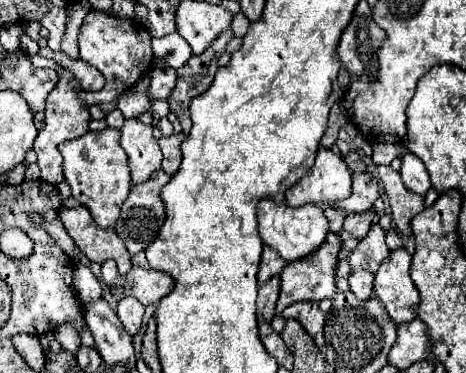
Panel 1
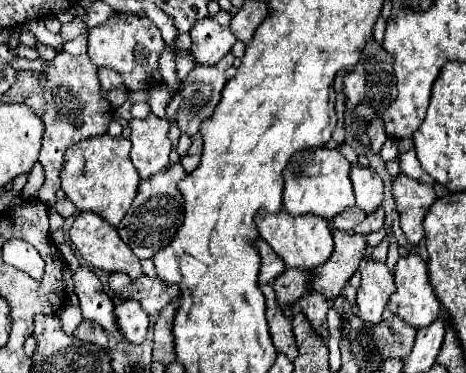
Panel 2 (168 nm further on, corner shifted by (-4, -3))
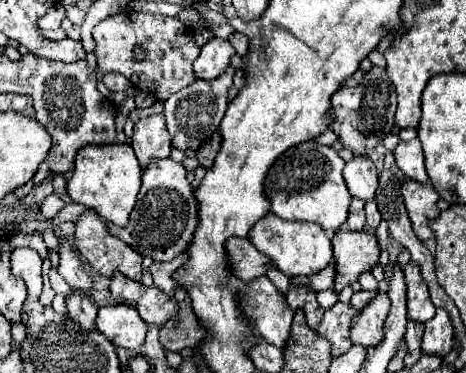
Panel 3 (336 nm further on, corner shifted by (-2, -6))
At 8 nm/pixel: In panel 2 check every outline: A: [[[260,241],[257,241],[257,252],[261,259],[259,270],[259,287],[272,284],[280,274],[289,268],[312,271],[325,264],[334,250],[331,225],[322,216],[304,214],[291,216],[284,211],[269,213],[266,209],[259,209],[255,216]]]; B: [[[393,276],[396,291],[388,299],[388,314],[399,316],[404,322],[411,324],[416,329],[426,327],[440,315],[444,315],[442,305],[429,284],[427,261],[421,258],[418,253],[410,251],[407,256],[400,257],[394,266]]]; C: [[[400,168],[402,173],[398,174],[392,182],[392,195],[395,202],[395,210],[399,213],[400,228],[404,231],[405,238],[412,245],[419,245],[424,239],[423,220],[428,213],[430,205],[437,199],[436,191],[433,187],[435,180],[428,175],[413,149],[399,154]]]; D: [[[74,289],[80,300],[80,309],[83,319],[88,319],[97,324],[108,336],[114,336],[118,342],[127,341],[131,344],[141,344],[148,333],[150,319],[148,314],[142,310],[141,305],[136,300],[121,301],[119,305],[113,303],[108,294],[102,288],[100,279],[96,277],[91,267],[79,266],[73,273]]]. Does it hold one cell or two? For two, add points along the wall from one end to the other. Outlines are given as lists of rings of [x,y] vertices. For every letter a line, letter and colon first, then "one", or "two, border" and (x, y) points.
A: two, border (261, 239), (275, 253), (286, 267)
B: one
C: two, border (402, 173), (417, 180), (432, 185)
D: two, border (115, 306), (114, 314), (117, 325), (125, 340)

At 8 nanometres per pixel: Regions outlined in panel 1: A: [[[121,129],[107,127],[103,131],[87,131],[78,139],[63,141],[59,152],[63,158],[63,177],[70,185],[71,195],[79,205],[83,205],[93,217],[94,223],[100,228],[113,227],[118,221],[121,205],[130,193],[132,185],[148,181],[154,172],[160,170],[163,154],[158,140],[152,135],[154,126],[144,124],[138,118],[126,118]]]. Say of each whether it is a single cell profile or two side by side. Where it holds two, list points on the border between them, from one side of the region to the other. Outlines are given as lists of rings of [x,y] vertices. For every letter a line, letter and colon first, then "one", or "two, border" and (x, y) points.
A: two, border (121, 129), (120, 146), (127, 157), (130, 179), (133, 183)

